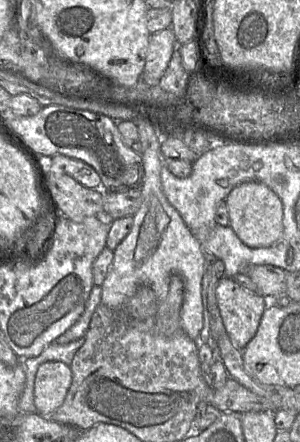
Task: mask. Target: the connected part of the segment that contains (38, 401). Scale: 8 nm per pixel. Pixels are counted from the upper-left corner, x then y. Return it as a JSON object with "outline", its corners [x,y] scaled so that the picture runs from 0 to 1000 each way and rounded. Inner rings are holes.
{"outline":[[[203,817],[140,821],[113,864],[113,916],[120,932],[150,943],[190,928],[240,867],[237,830]]]}

